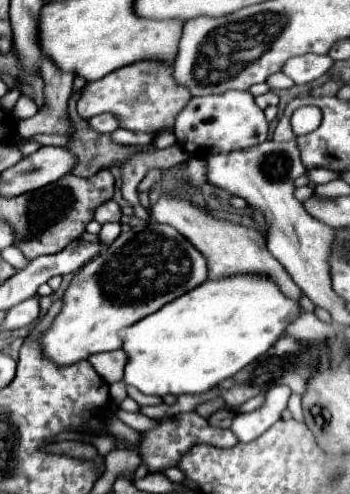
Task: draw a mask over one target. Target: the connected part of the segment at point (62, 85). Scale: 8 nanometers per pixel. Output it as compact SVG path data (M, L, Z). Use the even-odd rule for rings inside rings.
M44 57L40 65L40 75L44 79L44 95L46 105L30 119L18 121L18 133L22 139L38 133L56 133L68 135L68 123L62 119L66 117L66 101L72 93L72 81L76 77L74 71L62 71L54 65L52 59Z

